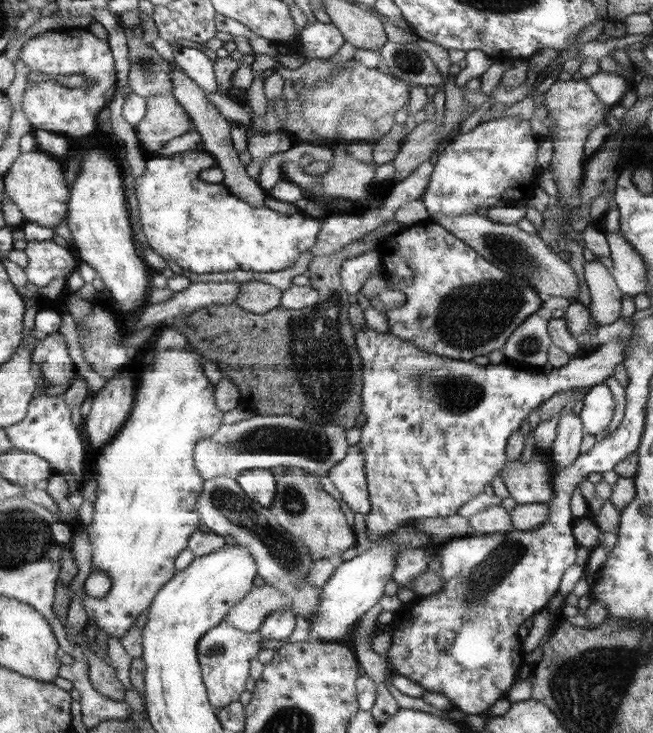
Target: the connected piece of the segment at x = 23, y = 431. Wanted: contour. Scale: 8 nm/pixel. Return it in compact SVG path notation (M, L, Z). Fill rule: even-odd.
M47 383L43 392L39 392L37 398L30 403L28 415L21 423L5 428L10 442L14 448L26 452L32 452L49 462L54 472L61 475L70 472L74 475L78 488L84 485L84 462L89 457L84 449L84 440L80 439L79 426L75 426L71 420L71 409L66 404L62 394L46 395Z

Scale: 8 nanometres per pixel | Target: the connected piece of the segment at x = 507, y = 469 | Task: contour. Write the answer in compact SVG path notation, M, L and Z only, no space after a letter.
M538 450L526 463L508 459L500 478L517 504L548 503L554 495L554 463Z

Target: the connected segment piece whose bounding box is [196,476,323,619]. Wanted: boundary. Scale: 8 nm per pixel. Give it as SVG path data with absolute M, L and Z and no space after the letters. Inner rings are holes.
M217 476L211 478L205 483L205 490L199 496L199 502L196 504L200 514L201 523L208 528L211 528L212 533L220 536L233 536L236 544L244 545L248 552L252 553L254 560L257 562L258 575L260 575L265 582L283 592L291 606L293 612L301 618L311 618L315 614L315 609L320 604L323 593L322 587L307 583L305 578L309 576L312 565L315 560L310 558L311 550L298 538L292 536L277 520L269 508L253 501L237 483L236 479L230 477Z

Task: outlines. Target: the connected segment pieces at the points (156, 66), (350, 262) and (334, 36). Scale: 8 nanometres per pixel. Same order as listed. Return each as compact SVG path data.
M123 26L128 39L128 50L131 67L128 83L132 93L144 98L166 93L171 95L172 79L170 71L172 63L158 54L153 46L147 45L142 36L132 33L134 28Z
M377 248L342 262L340 279L342 288L350 295L359 294L374 271L383 272L383 264Z
M315 21L307 23L300 34L301 54L309 59L329 59L345 42L343 34L334 23Z

